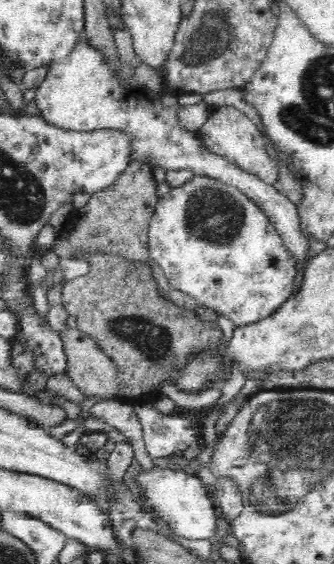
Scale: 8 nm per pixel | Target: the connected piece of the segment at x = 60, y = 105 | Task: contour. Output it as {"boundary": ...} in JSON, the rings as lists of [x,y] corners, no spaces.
{"boundary":[[[82,37],[66,58],[49,67],[45,79],[36,89],[34,100],[40,116],[58,128],[86,132],[106,127],[126,129],[134,137],[132,161],[146,161],[152,168],[191,170],[195,174],[206,174],[224,184],[239,188],[270,219],[282,239],[286,253],[294,259],[296,270],[302,268],[306,271],[311,260],[310,240],[301,231],[299,212],[294,202],[274,189],[273,185],[240,170],[225,158],[212,154],[202,143],[198,133],[186,132],[177,123],[178,105],[164,107],[160,95],[144,84],[131,83],[131,86],[122,86],[121,80],[115,78],[114,71],[104,62],[101,54]]]}

